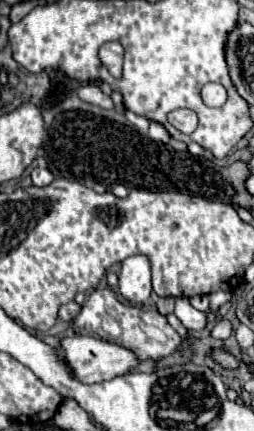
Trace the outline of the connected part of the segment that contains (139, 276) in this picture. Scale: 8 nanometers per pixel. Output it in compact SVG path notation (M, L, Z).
M132 256L122 262L118 290L120 296L134 306L142 306L148 302L152 294L152 284L150 284L150 260L146 256Z

